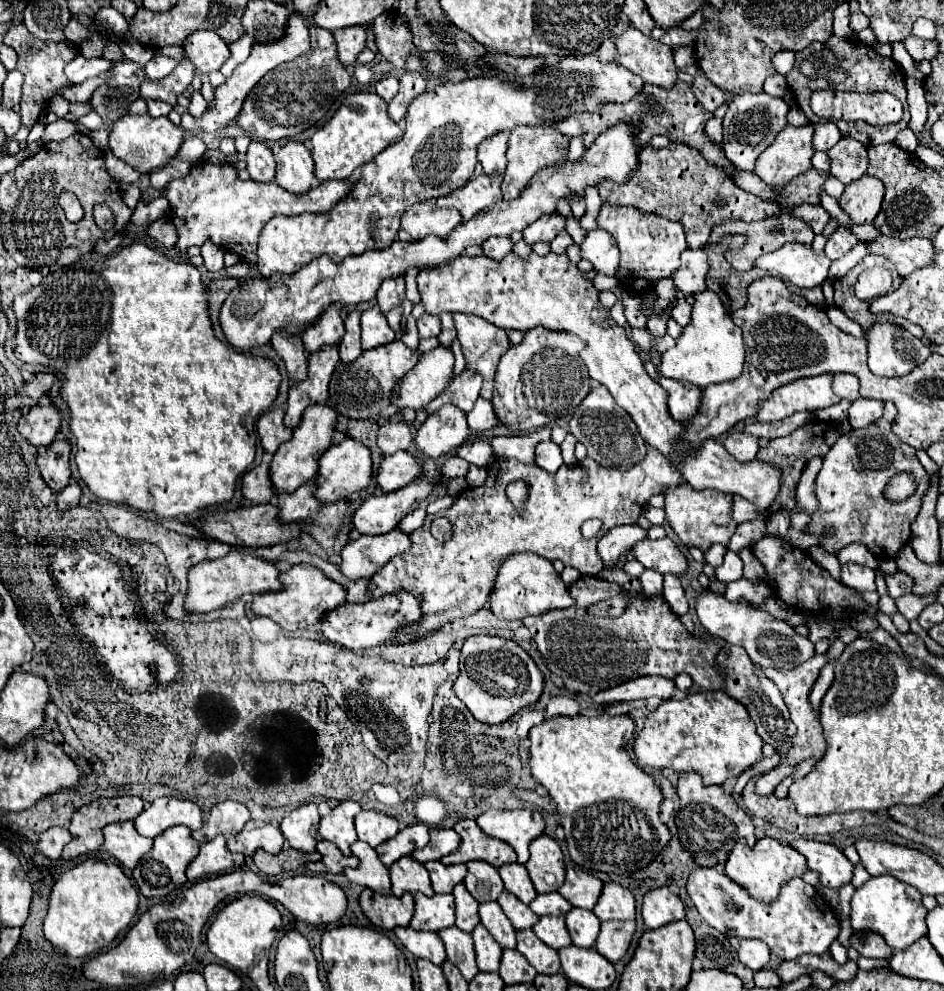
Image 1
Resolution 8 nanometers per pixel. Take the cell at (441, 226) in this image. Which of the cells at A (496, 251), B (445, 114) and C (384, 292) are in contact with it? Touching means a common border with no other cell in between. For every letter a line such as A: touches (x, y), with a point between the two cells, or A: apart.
A: apart
B: touches (413, 204)
C: apart

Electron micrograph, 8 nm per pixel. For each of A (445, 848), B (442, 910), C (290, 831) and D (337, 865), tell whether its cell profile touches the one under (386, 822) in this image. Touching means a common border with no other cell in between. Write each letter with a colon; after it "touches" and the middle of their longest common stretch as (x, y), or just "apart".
A: apart
B: apart
C: apart
D: apart

